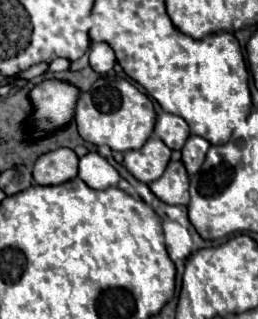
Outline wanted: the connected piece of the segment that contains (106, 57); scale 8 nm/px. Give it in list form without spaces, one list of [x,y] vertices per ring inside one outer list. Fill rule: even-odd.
[[[93,43],[91,53],[89,53],[89,63],[93,71],[107,73],[115,65],[115,53],[107,43]]]

